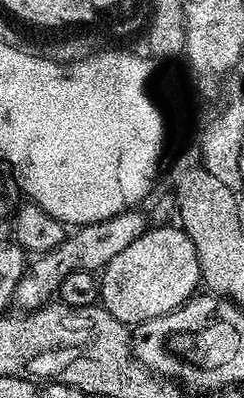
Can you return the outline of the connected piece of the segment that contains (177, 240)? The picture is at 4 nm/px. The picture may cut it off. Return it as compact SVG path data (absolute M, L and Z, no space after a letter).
M162 223L147 228L101 270L100 304L128 327L171 313L199 292L202 268L196 247L182 228L172 226Z

